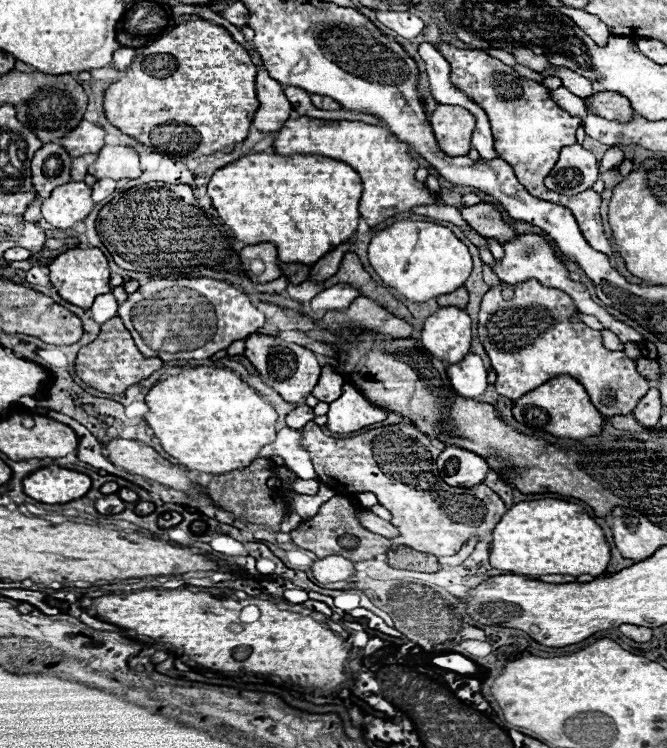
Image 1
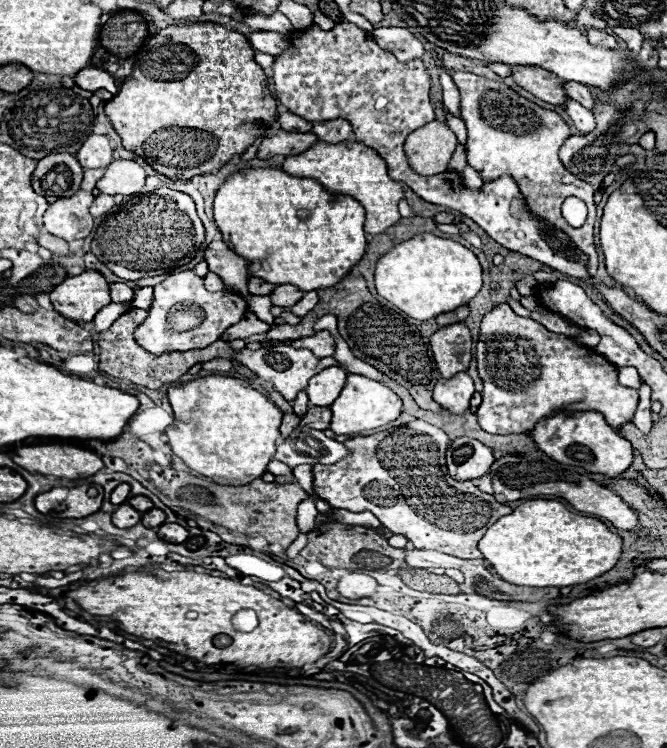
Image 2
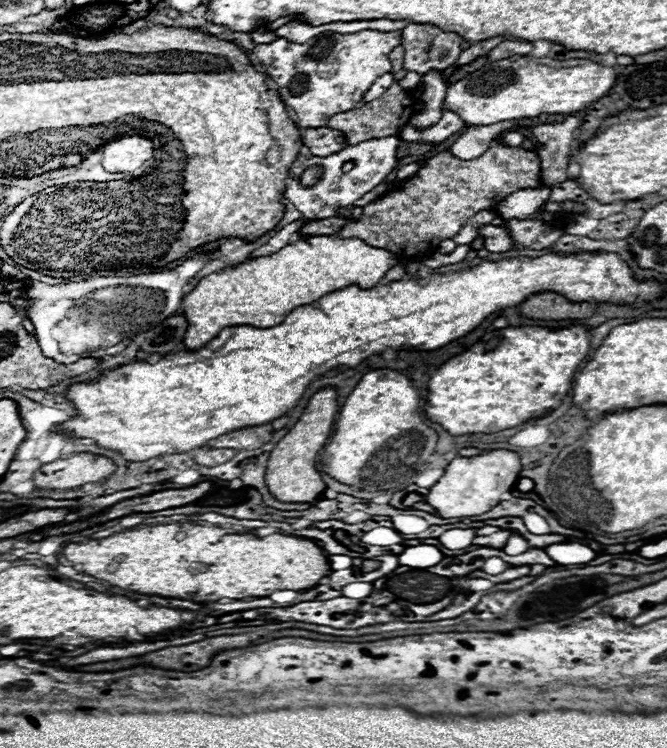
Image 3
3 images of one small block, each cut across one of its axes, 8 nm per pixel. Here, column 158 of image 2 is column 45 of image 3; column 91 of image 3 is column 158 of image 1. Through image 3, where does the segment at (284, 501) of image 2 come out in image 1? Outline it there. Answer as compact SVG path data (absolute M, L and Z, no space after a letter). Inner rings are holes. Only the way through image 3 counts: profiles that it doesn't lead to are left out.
M110 440L106 444L108 460L116 466L122 466L124 470L144 476L148 480L160 482L166 488L180 490L180 492L194 492L196 486L188 478L188 470L184 470L178 464L168 462L162 458L154 448L140 444L136 440Z

